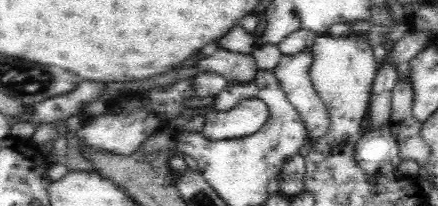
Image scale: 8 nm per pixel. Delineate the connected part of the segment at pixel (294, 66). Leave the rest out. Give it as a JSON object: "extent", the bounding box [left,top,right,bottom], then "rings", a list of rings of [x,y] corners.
{"extent":[273,48,328,142],"rings":[[[311,48],[293,56],[282,54],[273,70],[281,90],[304,122],[309,142],[322,137],[328,128],[325,103],[317,94],[309,74],[312,60]]]}

